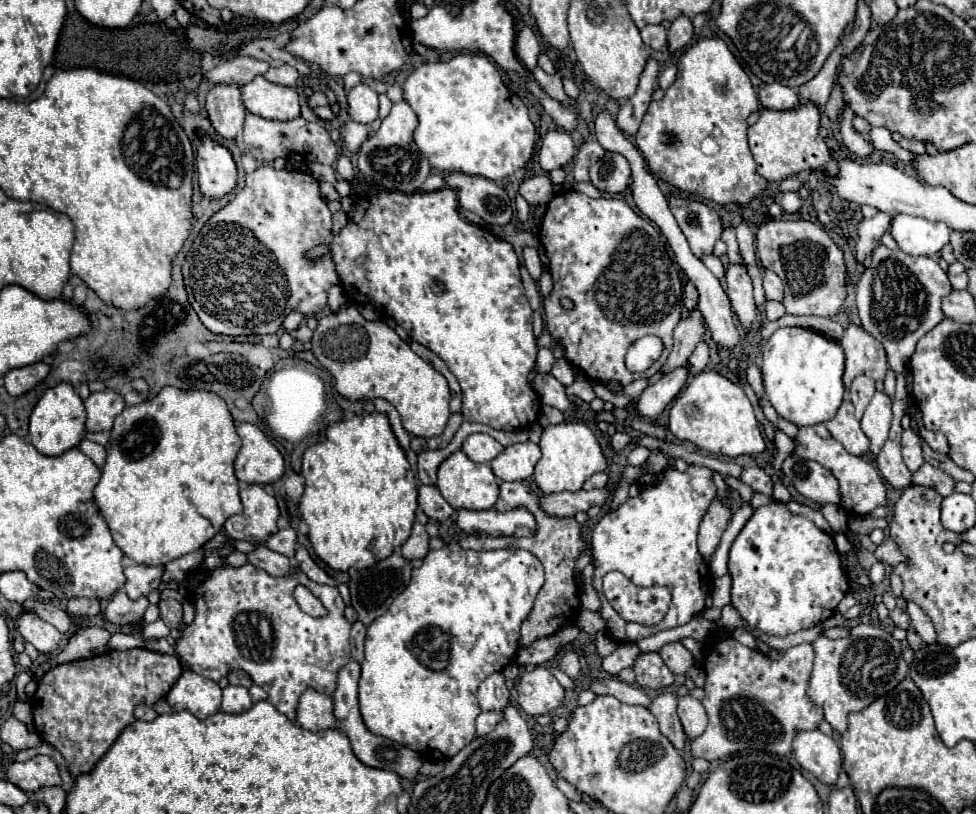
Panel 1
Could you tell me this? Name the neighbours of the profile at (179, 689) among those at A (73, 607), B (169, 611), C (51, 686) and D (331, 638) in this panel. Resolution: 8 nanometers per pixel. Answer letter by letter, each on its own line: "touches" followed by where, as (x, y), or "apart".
A: apart
B: apart
C: touches (172, 684)
D: touches (203, 675)

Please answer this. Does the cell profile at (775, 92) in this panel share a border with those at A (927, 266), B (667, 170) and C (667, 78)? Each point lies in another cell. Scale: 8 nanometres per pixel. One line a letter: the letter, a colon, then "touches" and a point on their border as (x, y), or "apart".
A: apart
B: touches (758, 99)
C: apart

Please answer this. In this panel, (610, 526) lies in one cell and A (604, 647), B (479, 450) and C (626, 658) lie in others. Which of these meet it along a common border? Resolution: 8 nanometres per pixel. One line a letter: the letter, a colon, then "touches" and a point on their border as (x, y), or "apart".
A: touches (611, 637)
B: apart
C: touches (628, 642)

